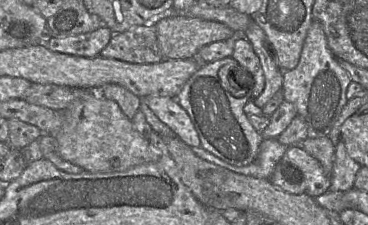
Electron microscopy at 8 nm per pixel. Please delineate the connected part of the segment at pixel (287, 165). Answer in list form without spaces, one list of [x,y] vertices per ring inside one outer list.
[[[293,145],[276,164],[270,181],[277,188],[290,194],[305,194],[316,198],[331,185],[320,163],[309,155],[301,145]]]

